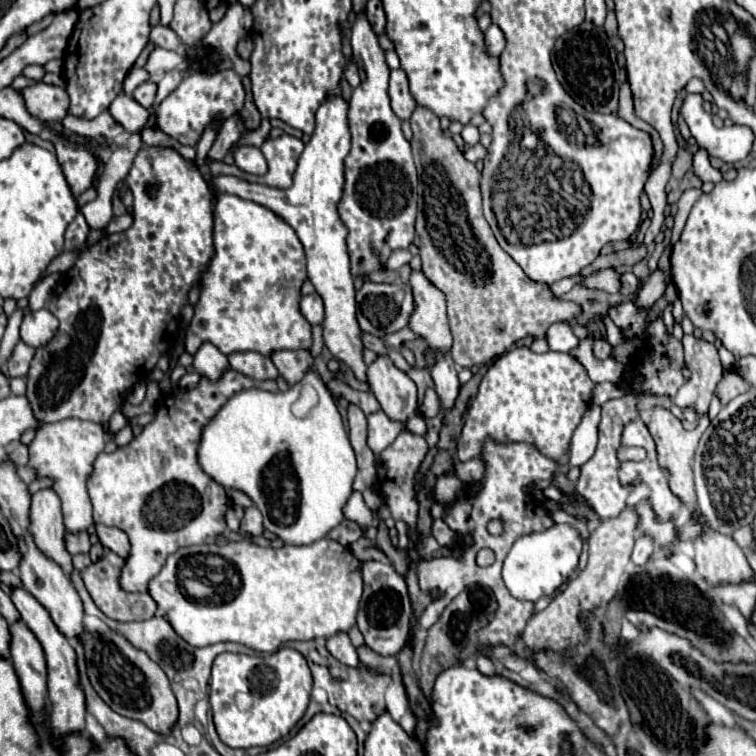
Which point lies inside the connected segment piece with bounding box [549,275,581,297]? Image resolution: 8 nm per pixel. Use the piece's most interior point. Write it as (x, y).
(561, 287)

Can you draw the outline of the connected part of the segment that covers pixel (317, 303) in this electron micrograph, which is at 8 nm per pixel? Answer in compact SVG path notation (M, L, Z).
M311 293L311 295L305 295L301 297L301 313L303 317L311 323L311 325L321 325L323 323L323 301L317 293Z

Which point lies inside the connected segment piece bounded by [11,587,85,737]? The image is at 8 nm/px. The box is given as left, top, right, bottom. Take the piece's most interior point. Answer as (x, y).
(67, 702)

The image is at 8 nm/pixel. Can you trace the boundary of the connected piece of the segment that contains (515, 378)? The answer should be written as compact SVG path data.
M517 347L487 369L481 379L477 399L473 399L461 437L457 441L459 461L479 457L485 439L495 441L527 441L561 465L567 465L567 449L571 437L581 423L583 413L591 405L593 381L585 369L567 353L533 353Z

